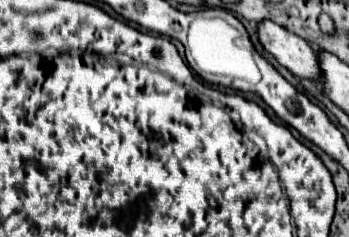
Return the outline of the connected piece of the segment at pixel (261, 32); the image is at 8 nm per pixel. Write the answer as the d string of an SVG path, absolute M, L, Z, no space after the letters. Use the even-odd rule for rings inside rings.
M263 20L257 22L257 36L261 46L275 56L275 60L285 66L291 74L297 78L309 78L319 80L319 68L317 68L317 52L297 34L291 34L283 26Z

